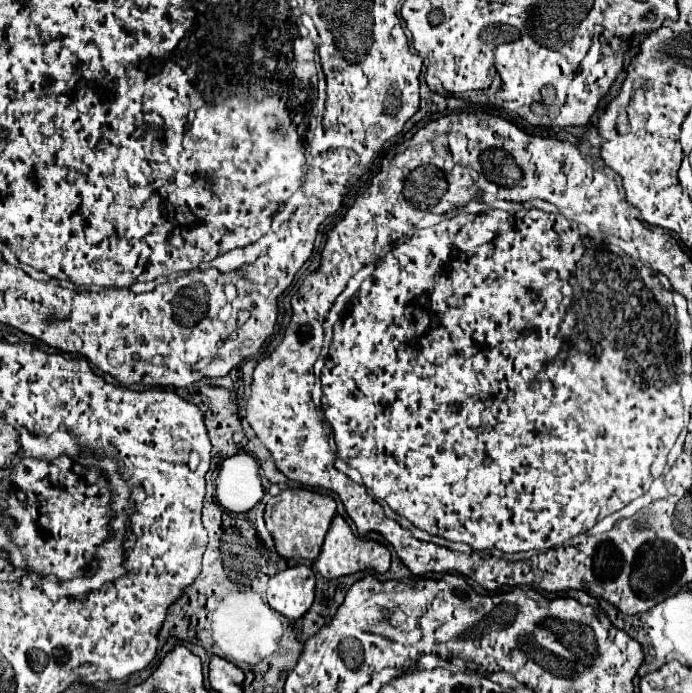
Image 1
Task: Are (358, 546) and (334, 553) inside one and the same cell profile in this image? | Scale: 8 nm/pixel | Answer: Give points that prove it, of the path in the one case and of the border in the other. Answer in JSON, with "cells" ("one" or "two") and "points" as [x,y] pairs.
{"cells":"one","points":[[333,551]]}

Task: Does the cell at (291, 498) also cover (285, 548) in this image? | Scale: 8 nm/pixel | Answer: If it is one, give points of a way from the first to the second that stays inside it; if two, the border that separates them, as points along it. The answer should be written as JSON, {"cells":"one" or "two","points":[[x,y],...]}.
{"cells":"one","points":[[288,522]]}

